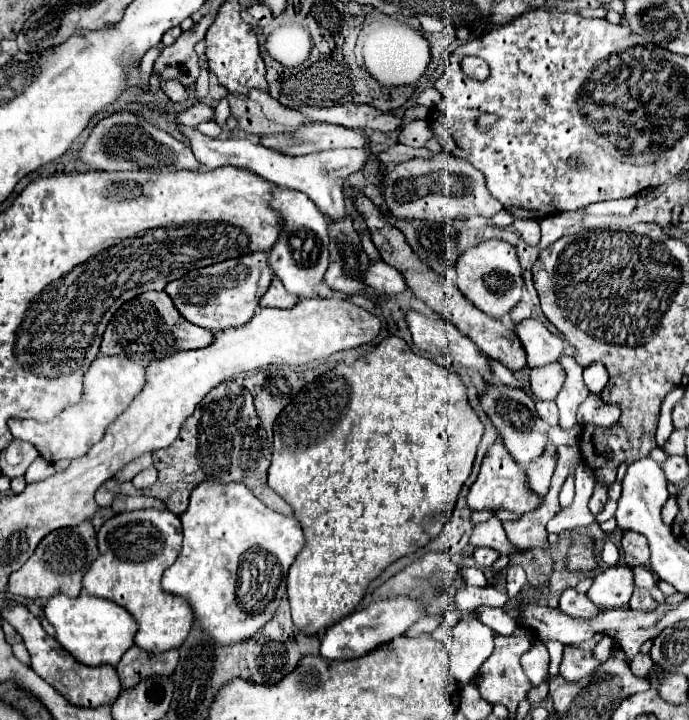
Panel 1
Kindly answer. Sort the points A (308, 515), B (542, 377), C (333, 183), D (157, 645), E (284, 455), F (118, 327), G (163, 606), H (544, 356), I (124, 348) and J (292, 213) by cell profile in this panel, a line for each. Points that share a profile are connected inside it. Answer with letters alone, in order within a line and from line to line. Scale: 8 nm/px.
A E
B
C
D G
F I
H
J

